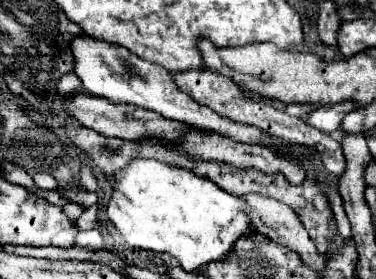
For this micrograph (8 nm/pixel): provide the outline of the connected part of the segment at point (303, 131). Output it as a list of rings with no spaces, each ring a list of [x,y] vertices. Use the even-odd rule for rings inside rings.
[[[184,71],[184,73],[176,73],[174,79],[180,83],[180,89],[182,91],[188,91],[188,95],[192,95],[192,99],[196,99],[198,103],[210,107],[212,111],[216,111],[218,115],[222,117],[228,117],[232,121],[238,121],[238,123],[246,123],[246,125],[254,125],[258,129],[264,129],[268,131],[270,135],[276,135],[284,141],[290,141],[290,143],[298,143],[298,145],[306,145],[310,149],[314,149],[324,167],[340,177],[344,175],[346,171],[346,159],[344,159],[344,151],[342,151],[342,145],[328,133],[322,133],[310,125],[306,125],[302,119],[298,117],[290,117],[286,115],[284,111],[278,111],[276,107],[272,107],[270,103],[262,103],[262,101],[252,101],[252,97],[244,97],[244,93],[236,87],[236,83],[232,83],[232,79],[224,77],[224,75],[216,75],[216,73],[210,73],[210,71]]]

